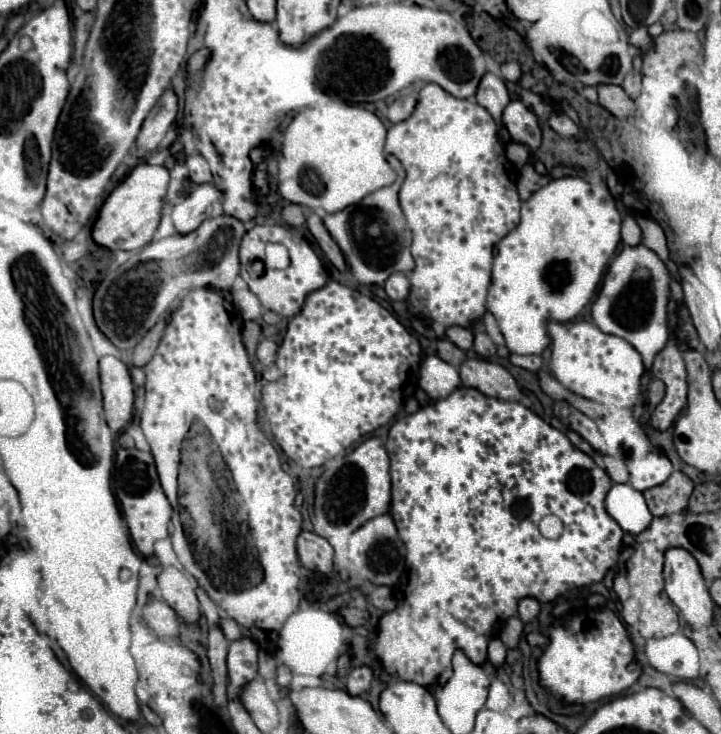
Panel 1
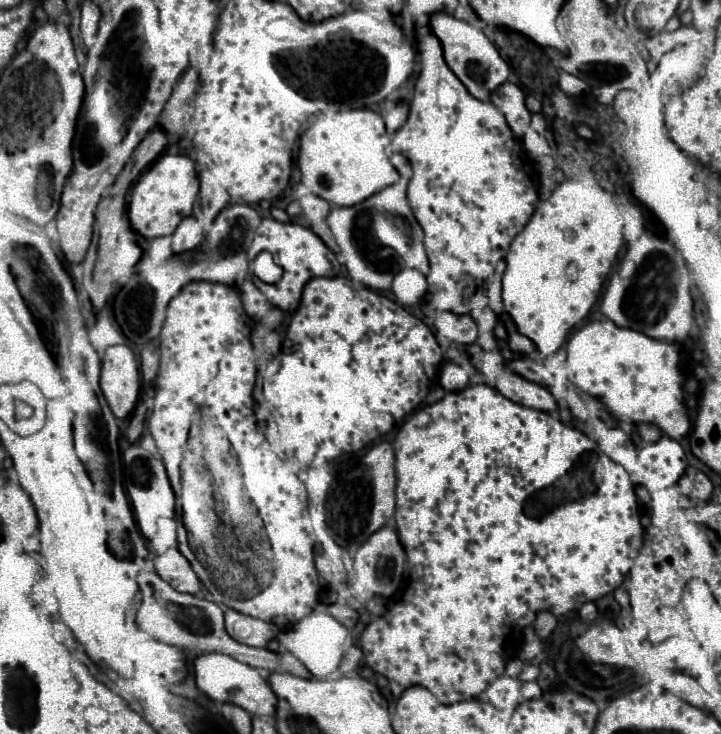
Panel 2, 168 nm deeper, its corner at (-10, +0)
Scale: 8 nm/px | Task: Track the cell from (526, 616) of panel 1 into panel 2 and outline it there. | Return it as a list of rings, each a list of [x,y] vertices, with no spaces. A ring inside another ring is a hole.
[[[538,612],[534,622],[535,632],[541,640],[546,640],[557,626],[557,618],[552,612]]]

